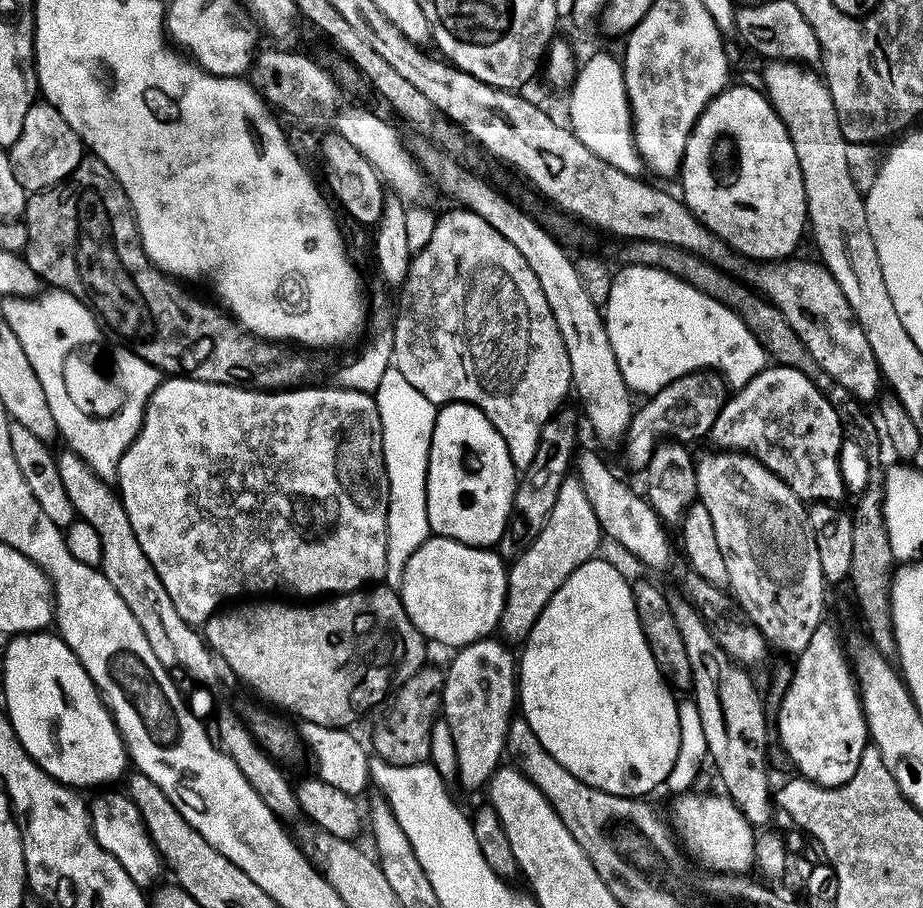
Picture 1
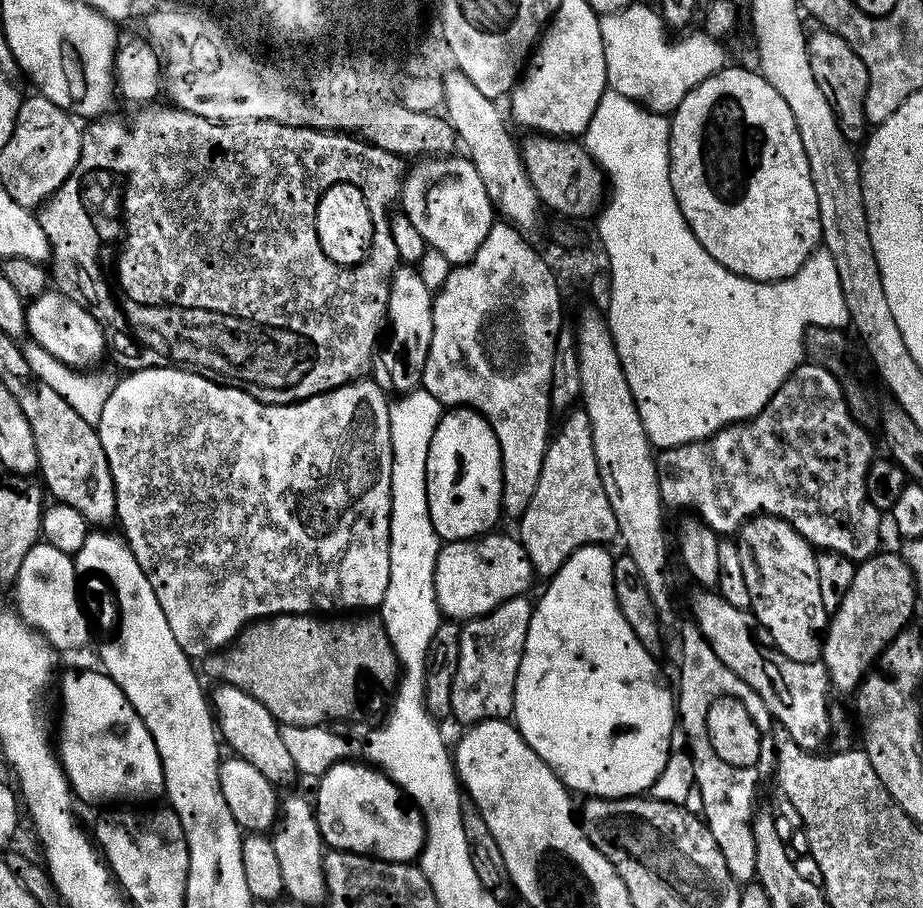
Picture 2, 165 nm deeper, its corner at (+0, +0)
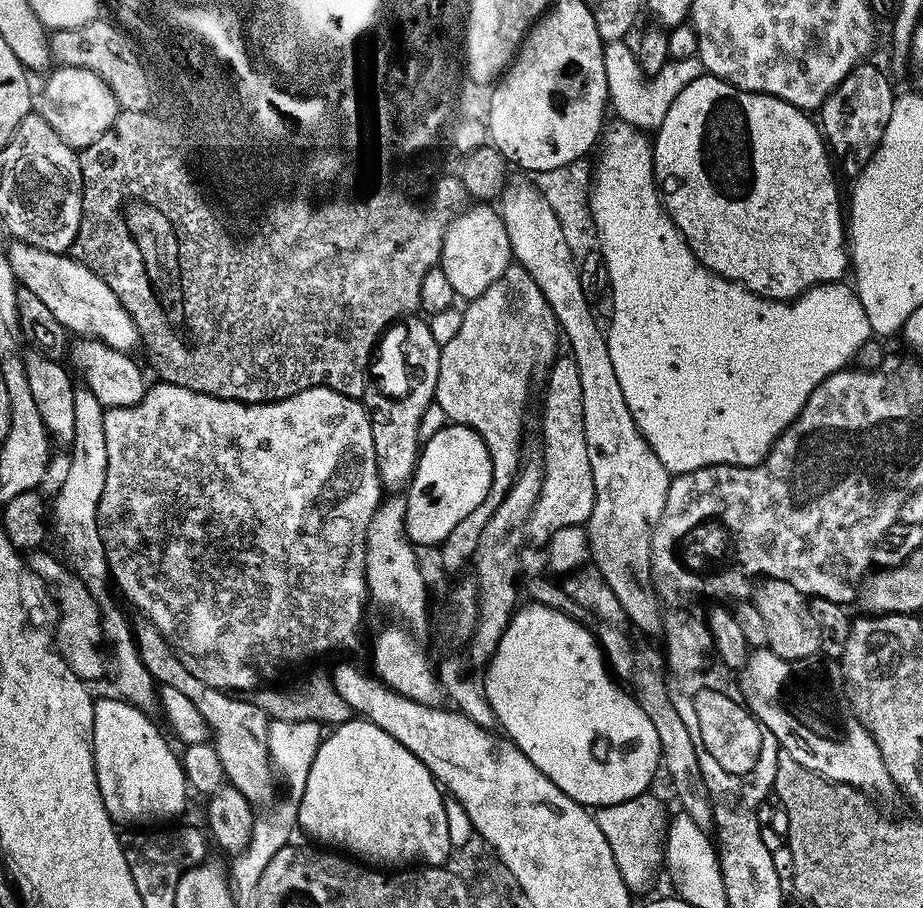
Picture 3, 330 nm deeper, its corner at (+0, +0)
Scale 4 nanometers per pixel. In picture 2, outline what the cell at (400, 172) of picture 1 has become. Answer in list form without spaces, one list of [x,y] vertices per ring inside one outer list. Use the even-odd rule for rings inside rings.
[[[464,154],[433,155],[415,162],[407,169],[400,189],[402,212],[428,248],[438,250],[452,266],[464,264],[482,246],[494,223],[494,205],[486,194],[486,186],[482,186],[482,177]]]

